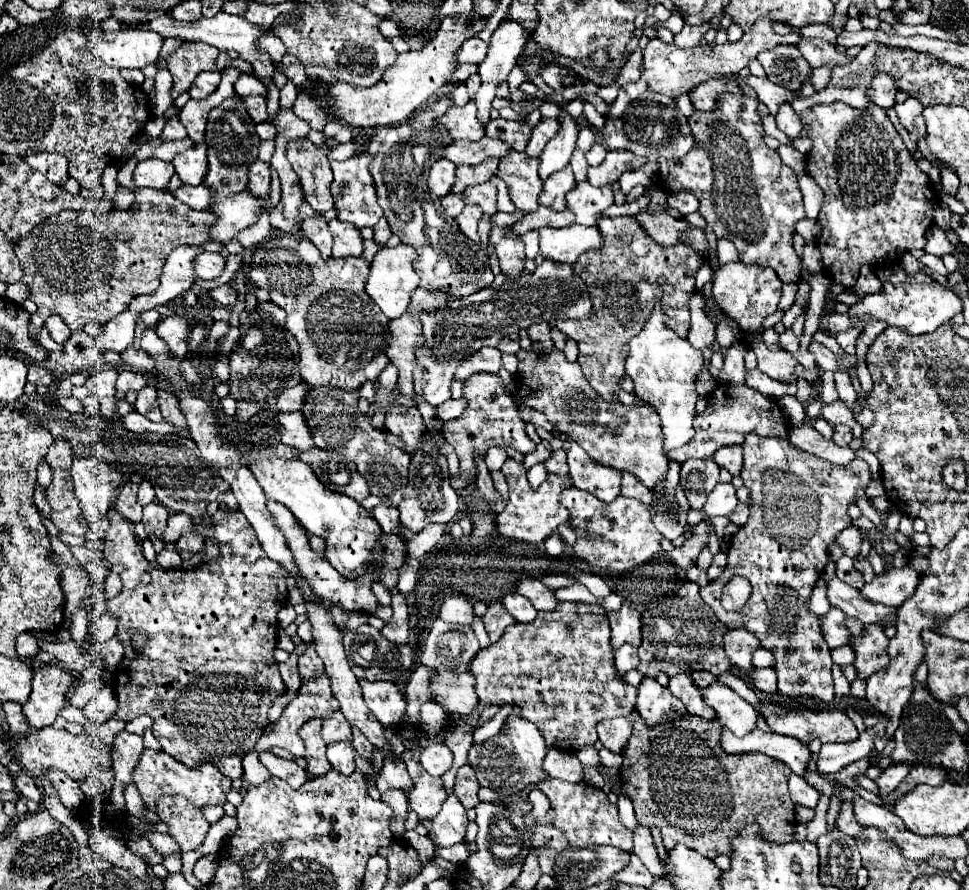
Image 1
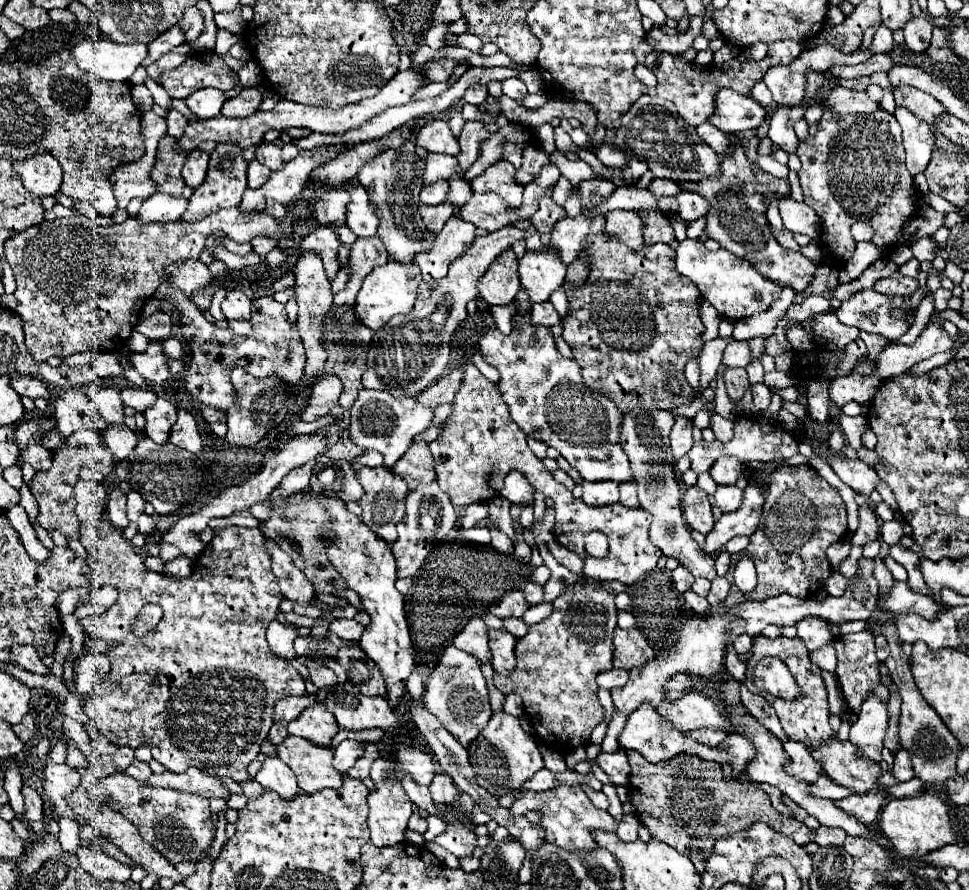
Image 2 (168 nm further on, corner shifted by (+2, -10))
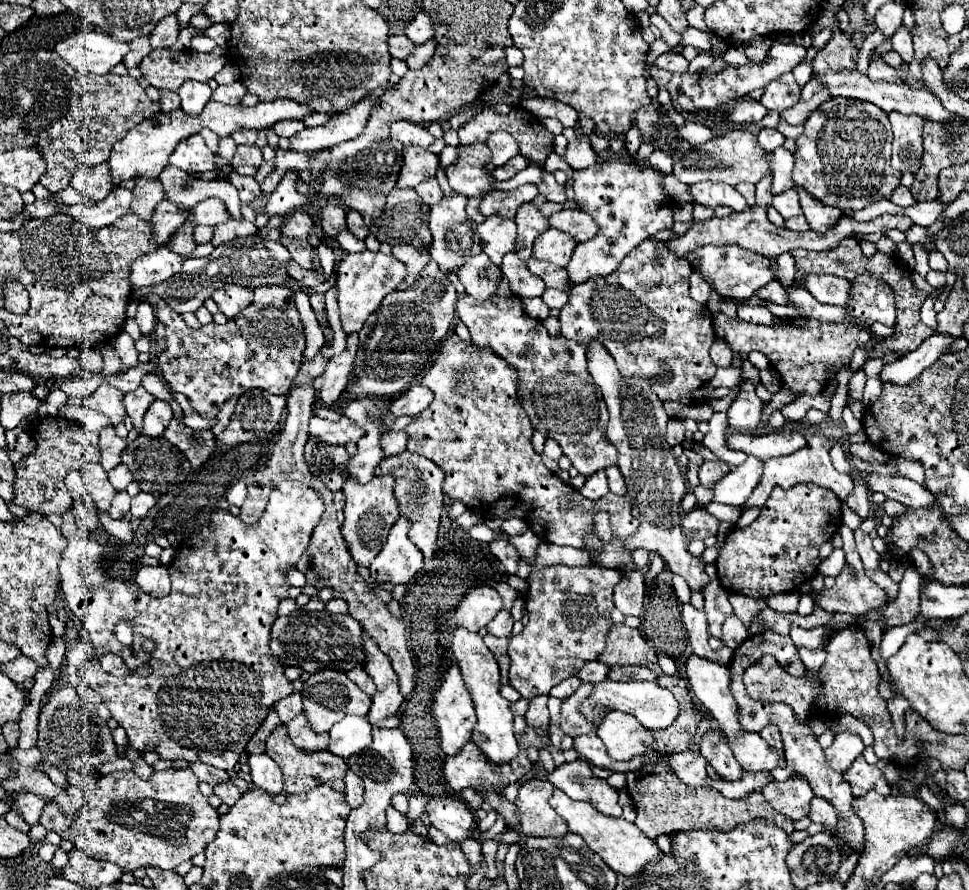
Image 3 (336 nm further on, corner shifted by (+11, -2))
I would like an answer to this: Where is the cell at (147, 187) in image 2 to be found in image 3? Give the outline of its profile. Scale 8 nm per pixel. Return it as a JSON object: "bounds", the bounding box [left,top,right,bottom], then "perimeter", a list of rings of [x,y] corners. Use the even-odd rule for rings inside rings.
{"bounds":[69,162,111,202],"perimeter":[[[103,162],[99,166],[93,168],[83,168],[77,170],[71,176],[69,182],[75,190],[79,190],[85,198],[91,198],[95,202],[101,202],[107,198],[107,194],[111,192],[111,184],[109,184],[109,166]]]}

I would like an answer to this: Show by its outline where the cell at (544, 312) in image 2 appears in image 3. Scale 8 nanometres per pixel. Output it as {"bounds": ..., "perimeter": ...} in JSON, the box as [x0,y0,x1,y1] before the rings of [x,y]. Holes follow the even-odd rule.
{"bounds":[543,288,567,308],"perimeter":[[[547,288],[545,294],[543,294],[543,300],[549,308],[561,308],[565,302],[567,302],[567,292],[563,290],[553,290],[553,288]]]}

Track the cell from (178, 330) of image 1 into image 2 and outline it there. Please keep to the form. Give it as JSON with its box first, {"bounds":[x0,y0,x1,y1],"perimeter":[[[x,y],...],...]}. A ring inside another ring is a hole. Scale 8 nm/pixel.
{"bounds":[132,340,170,382],"perimeter":[[[152,340],[144,354],[132,354],[132,362],[150,382],[164,382],[170,378],[170,358],[164,354],[162,340]]]}

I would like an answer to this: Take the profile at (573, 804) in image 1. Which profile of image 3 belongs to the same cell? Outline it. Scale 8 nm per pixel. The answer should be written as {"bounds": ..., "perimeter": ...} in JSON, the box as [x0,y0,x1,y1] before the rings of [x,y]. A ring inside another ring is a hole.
{"bounds":[513,780,567,838],"perimeter":[[[531,780],[519,788],[515,801],[519,810],[519,820],[513,828],[525,836],[551,836],[561,838],[567,834],[565,820],[549,806],[549,794],[553,784],[545,780]]]}

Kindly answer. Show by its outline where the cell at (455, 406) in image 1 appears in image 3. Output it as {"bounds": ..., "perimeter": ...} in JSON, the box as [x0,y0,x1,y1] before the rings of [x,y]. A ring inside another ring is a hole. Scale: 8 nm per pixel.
{"bounds":[381,432,407,456],"perimeter":[[[385,432],[381,436],[381,448],[383,448],[383,454],[385,456],[395,456],[395,454],[401,454],[405,452],[405,444],[407,444],[407,436],[405,432]]]}

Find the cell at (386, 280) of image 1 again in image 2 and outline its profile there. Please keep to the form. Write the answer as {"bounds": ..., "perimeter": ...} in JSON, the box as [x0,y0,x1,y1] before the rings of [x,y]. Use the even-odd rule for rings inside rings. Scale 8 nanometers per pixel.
{"bounds":[354,260,422,330],"perimeter":[[[390,260],[384,266],[376,266],[364,278],[362,288],[358,292],[358,298],[356,298],[356,306],[354,306],[354,310],[360,316],[362,324],[366,324],[372,330],[378,330],[378,328],[386,326],[392,316],[412,312],[412,306],[414,306],[414,300],[416,300],[416,288],[418,288],[420,278],[422,276],[420,276],[416,264],[404,264],[404,262]]]}

